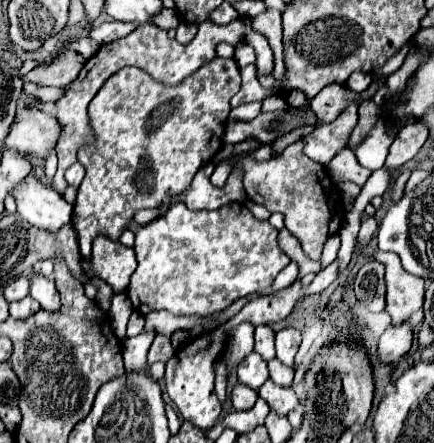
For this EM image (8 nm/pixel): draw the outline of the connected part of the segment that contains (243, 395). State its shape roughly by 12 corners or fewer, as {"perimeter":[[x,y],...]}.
{"perimeter":[[237,384],[231,392],[235,410],[251,410],[257,392],[245,384]]}

